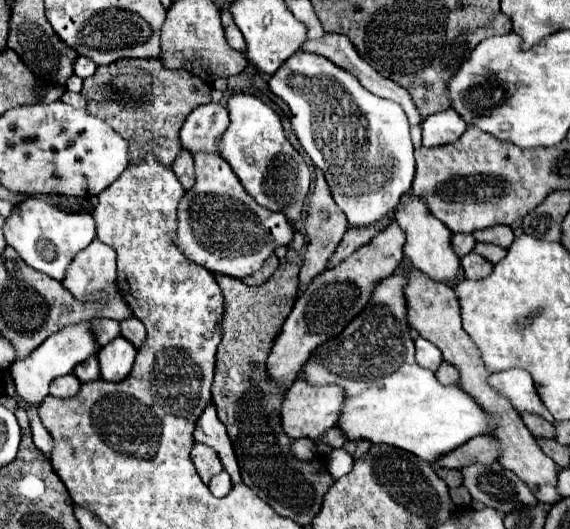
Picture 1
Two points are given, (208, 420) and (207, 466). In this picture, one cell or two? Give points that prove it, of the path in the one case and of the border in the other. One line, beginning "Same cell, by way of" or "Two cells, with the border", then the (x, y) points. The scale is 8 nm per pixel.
Two cells, with the border (195, 441), (208, 445), (217, 452), (217, 455), (220, 457), (221, 463), (224, 465), (224, 471)

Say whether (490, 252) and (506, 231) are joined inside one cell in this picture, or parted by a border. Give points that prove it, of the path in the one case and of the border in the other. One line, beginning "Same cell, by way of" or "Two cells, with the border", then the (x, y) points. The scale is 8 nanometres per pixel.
Two cells, with the border (477, 242), (481, 242), (484, 244), (495, 244), (496, 246), (501, 246), (502, 248), (505, 248), (507, 251)

